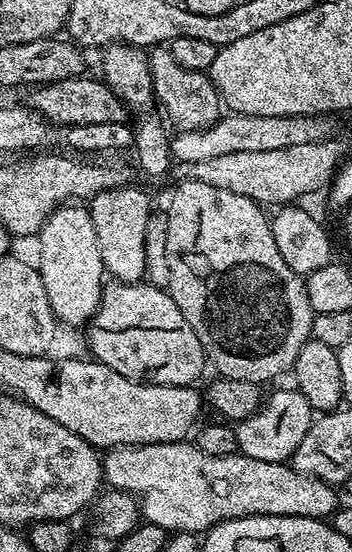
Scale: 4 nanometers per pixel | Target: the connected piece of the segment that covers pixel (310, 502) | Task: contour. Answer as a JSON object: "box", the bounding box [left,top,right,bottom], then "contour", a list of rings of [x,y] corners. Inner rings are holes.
{"box":[102,442,336,533],"contour":[[[194,442],[158,443],[144,447],[117,447],[102,456],[103,477],[108,488],[127,491],[135,496],[146,522],[163,528],[168,533],[193,531],[206,533],[230,519],[278,517],[280,519],[321,519],[335,514],[336,488],[330,483],[303,475],[287,463],[253,461],[241,454],[213,457]]]}

